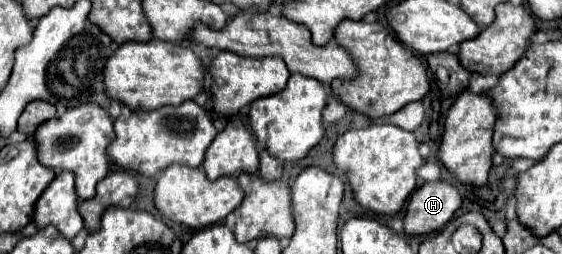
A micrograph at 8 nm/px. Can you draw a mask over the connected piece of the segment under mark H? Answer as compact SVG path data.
M428 181L410 197L404 231L408 235L424 235L440 231L462 205L462 195L448 181Z

